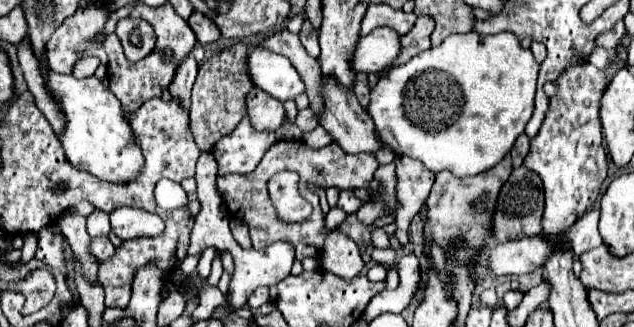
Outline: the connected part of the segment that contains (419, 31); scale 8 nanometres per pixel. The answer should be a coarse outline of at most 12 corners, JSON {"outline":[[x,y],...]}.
{"outline":[[419,16],[415,28],[401,40],[403,52],[393,66],[431,48],[435,20]]}

